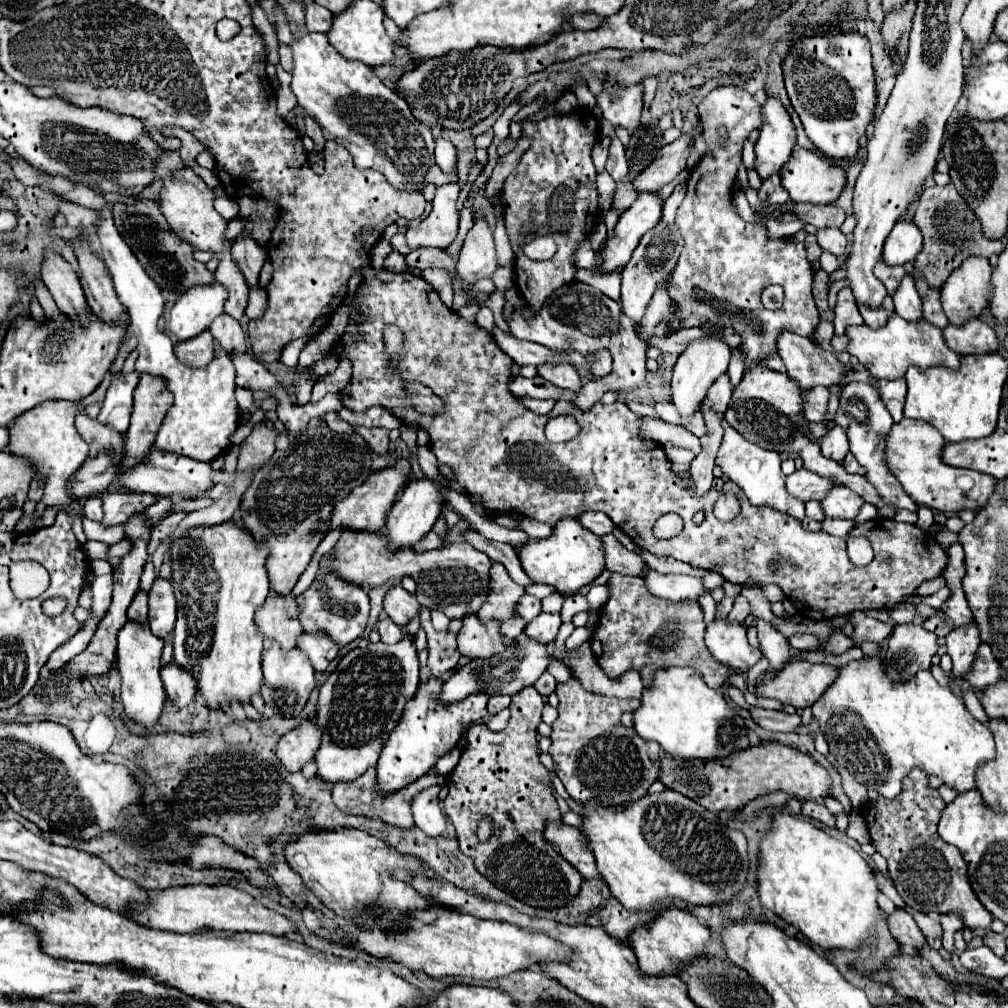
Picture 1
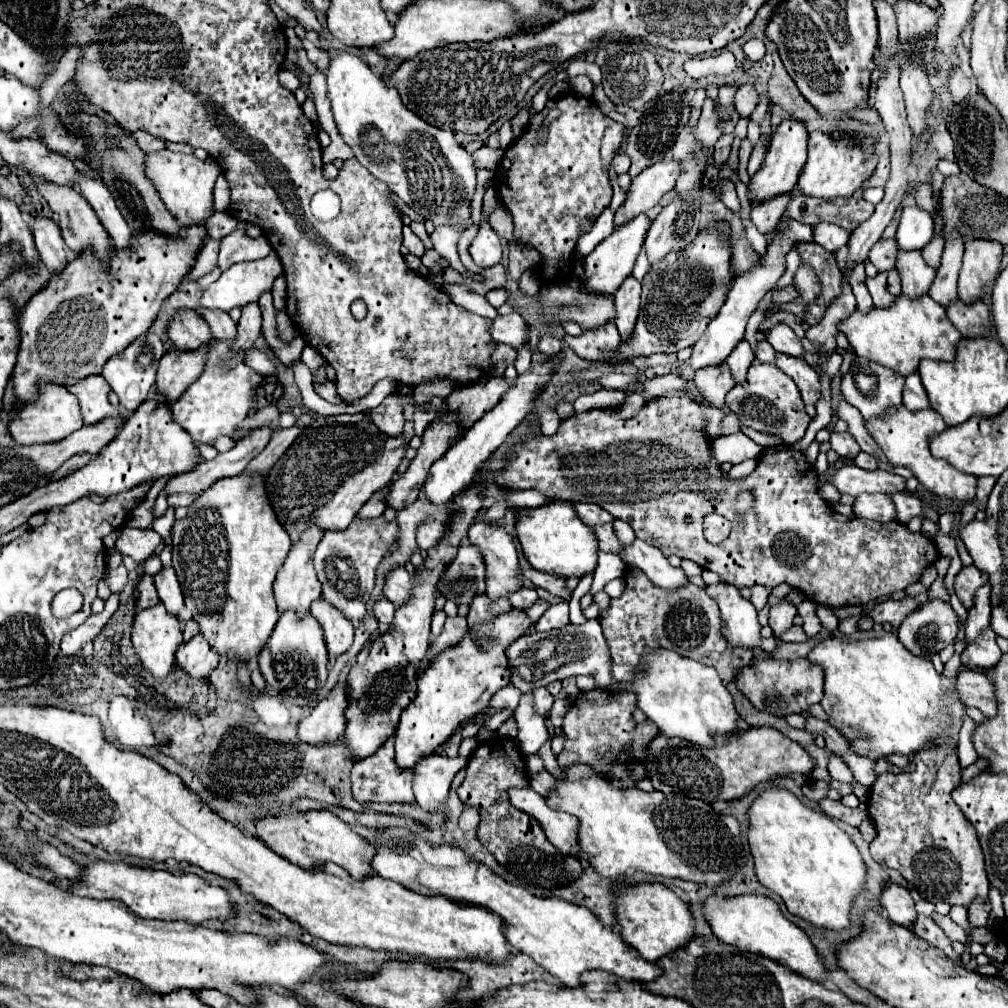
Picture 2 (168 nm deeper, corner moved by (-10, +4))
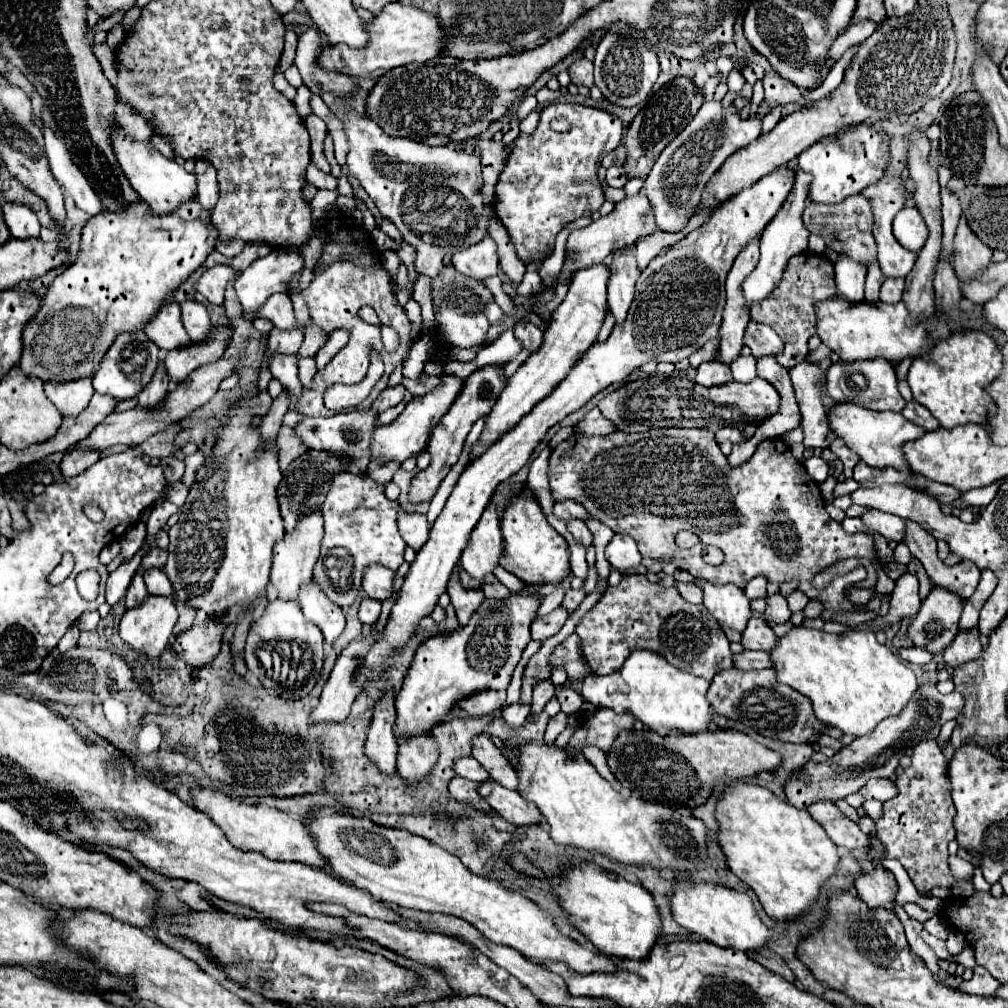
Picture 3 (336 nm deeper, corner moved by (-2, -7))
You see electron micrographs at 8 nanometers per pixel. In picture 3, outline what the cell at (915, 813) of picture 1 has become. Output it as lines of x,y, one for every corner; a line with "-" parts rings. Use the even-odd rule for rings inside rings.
923,741
913,747
913,763
897,777
899,795
885,801
885,815
875,823
877,837
883,841
885,857
897,859
907,869
915,887
931,893
931,887
953,887
953,875
947,865
947,845
955,839
955,807
951,803
951,785
945,775
945,757
935,741

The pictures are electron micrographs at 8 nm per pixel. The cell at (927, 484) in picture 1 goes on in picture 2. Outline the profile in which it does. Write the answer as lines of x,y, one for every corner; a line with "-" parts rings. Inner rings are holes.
905,406
895,408
887,412
887,416
881,416
877,420
865,422
869,434
873,436
873,440
881,446
881,450
885,452
887,460
891,464
897,466
905,466
913,472
913,476
923,484
923,488
939,498
949,498
955,502
971,502
975,498
975,490
977,490
977,478
965,472
959,472
957,468
953,468
949,462
935,458
929,450
929,438
937,432
943,432
947,426
943,422
943,418
939,414
935,414
931,408
919,410
919,412
909,412

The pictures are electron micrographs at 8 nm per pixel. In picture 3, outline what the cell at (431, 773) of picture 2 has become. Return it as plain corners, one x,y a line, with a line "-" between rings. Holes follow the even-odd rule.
431,733
413,735
411,739
397,739
397,771
407,781
421,781
427,777
437,763
439,747

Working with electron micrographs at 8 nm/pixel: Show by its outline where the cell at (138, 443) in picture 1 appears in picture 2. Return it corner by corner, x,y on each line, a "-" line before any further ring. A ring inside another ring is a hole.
207,346
195,352
179,352
175,348
165,352
157,368
155,394
163,396
167,406
179,400
179,396
183,396
189,384
193,384
201,376
205,366
205,352
207,352

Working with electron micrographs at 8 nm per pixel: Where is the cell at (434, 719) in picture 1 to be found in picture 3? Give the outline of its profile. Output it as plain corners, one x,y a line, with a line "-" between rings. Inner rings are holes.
525,589
519,593
511,593
507,599
485,599
485,603
479,605
475,615
469,619
467,625
457,627
449,633
439,633
429,639
425,639
419,649
415,651
415,657
411,661
411,667
403,679
403,689
397,695
397,723
393,727
395,737
401,735
417,735
431,731
437,723
443,721
443,717
455,707
455,701
483,689
507,689
513,669
517,667
523,649
531,641
529,625
537,617
537,609
543,601
543,595
537,591

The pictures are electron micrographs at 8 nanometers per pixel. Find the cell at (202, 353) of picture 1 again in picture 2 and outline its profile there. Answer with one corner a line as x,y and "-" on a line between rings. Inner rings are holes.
177,310
169,322
167,336
177,350
197,350
213,340
209,324
195,310

